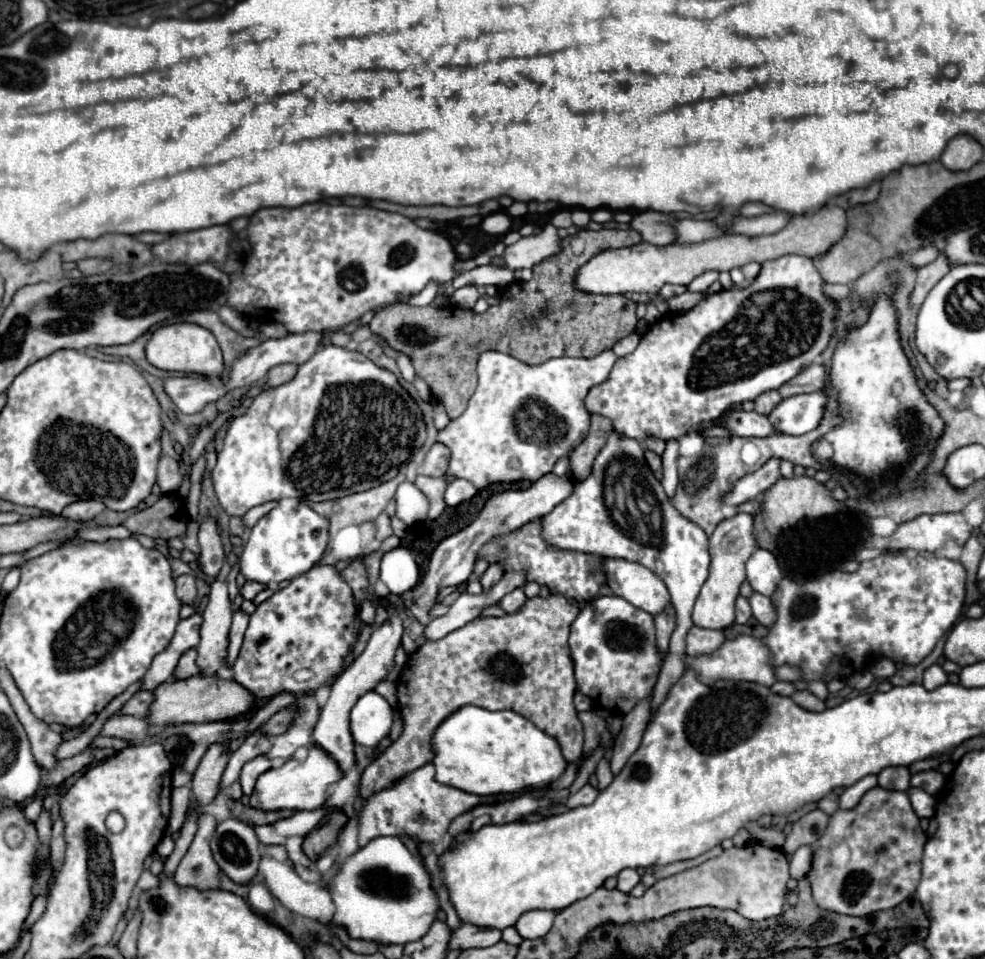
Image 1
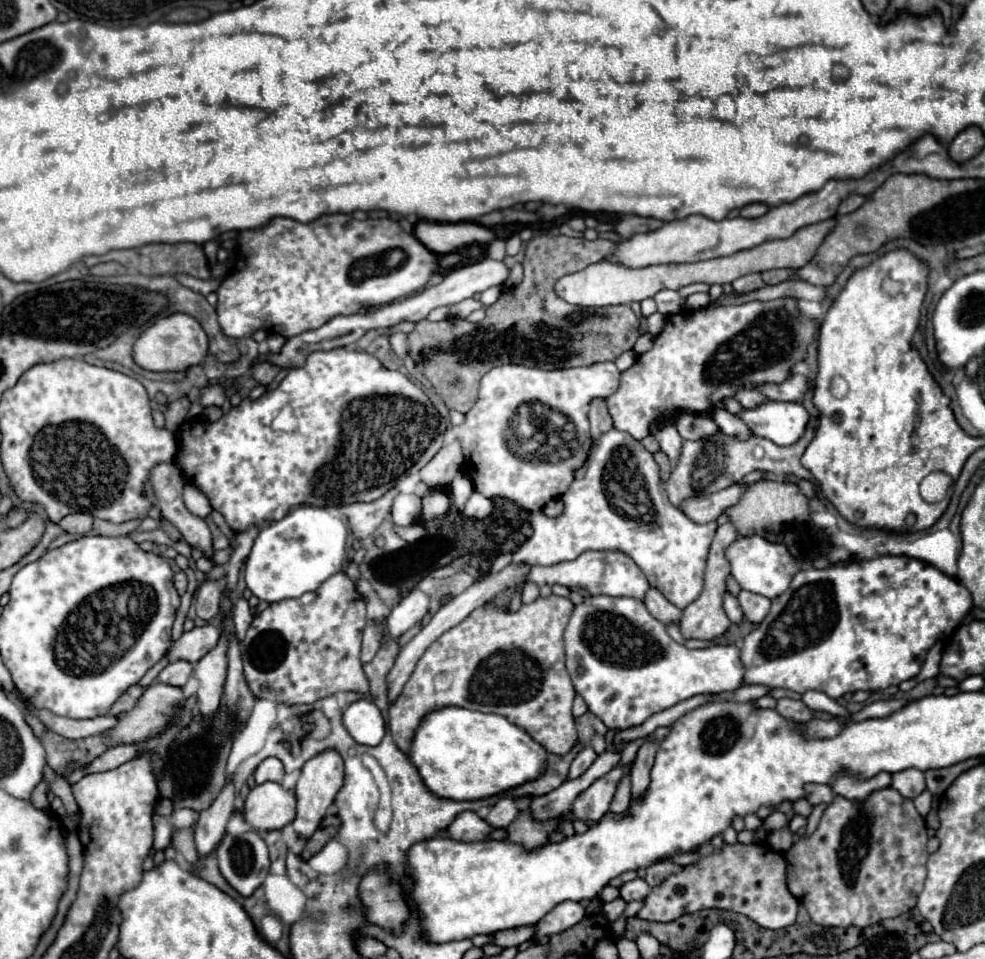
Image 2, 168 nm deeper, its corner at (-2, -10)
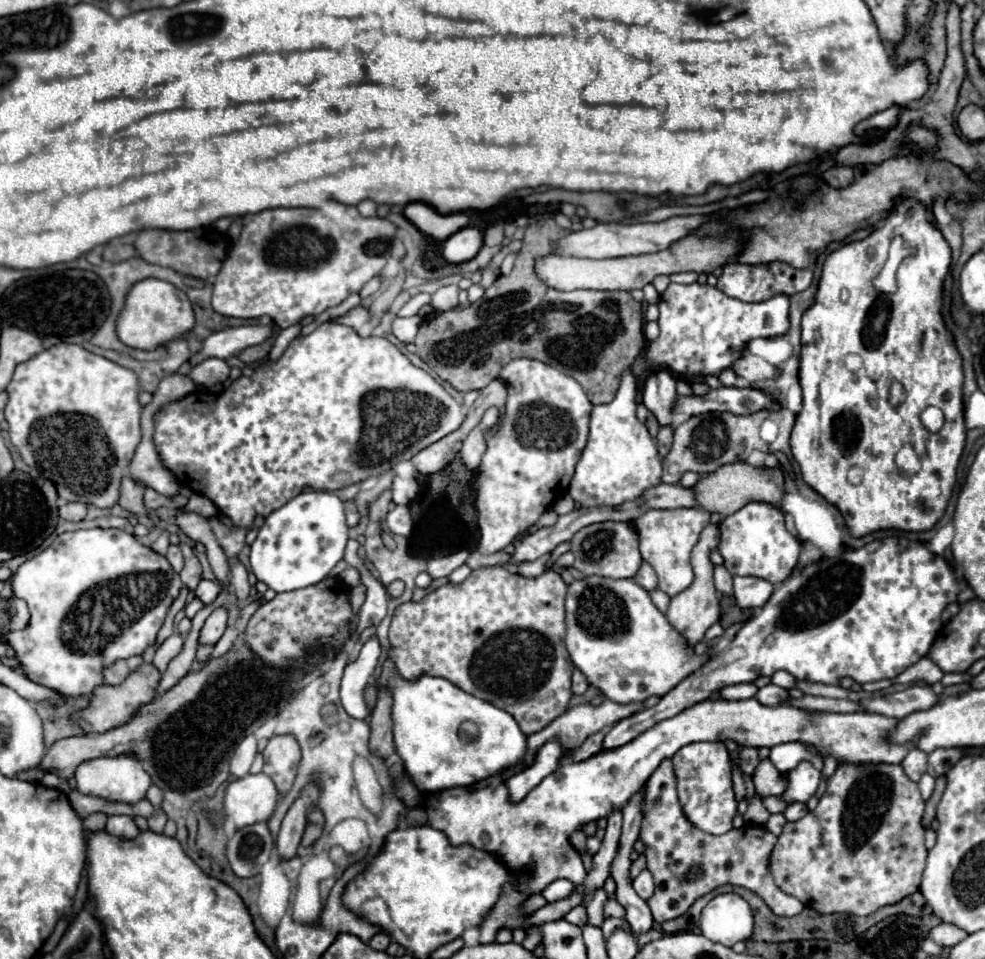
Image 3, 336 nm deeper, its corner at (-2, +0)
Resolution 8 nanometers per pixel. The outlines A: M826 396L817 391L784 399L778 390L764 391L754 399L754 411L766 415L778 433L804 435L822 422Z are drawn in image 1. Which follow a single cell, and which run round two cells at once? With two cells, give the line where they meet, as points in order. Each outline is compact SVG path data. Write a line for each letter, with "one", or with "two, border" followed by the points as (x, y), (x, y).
A: two, border (782, 400), (767, 413), (767, 416)

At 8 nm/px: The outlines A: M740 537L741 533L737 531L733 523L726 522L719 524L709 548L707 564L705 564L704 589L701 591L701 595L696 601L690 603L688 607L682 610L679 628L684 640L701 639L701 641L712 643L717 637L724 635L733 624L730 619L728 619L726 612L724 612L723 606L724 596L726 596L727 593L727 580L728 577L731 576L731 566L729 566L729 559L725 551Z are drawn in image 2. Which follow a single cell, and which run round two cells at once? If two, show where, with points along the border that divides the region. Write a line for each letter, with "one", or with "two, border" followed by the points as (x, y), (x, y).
A: one

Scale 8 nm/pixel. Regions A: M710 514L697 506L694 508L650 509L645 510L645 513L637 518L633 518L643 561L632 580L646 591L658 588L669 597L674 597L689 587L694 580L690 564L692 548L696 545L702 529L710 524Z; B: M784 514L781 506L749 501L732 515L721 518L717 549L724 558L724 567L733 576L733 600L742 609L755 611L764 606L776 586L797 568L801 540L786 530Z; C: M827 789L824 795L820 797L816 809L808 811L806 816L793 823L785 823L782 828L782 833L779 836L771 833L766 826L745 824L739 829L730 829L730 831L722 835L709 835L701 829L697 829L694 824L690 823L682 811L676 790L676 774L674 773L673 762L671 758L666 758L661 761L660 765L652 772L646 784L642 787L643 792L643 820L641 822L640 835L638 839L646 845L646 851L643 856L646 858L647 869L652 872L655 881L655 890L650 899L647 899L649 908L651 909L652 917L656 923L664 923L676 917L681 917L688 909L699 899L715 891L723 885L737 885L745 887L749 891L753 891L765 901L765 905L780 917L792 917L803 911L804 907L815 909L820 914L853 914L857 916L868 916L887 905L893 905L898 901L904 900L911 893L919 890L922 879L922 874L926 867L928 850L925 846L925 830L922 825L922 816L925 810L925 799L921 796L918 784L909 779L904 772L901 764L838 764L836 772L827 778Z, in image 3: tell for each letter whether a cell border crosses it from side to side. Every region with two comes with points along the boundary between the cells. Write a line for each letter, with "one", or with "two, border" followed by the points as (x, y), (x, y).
A: two, border (643, 560), (653, 569), (657, 587)
B: two, border (733, 576), (735, 574), (759, 576), (769, 580), (775, 586)
C: two, border (777, 836), (769, 854), (769, 873), (785, 892), (797, 898), (804, 906)

